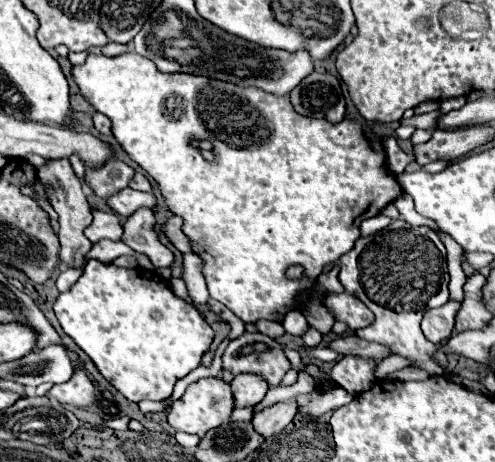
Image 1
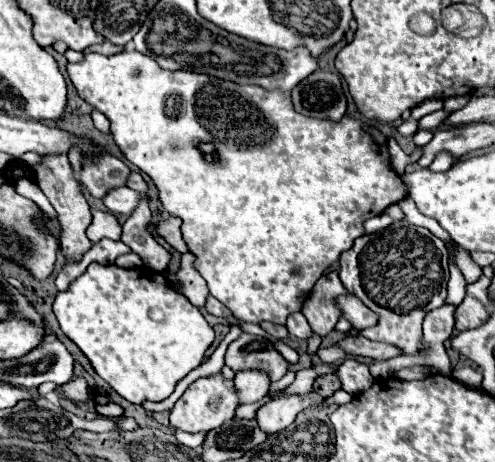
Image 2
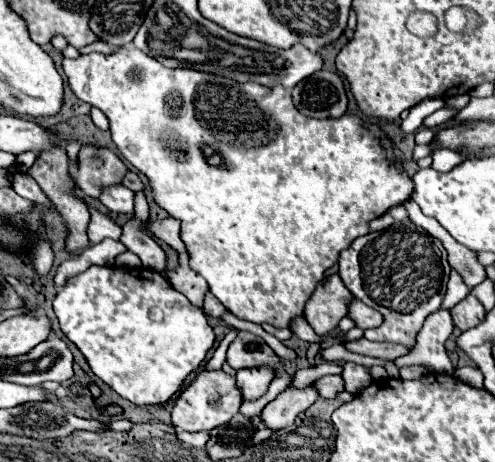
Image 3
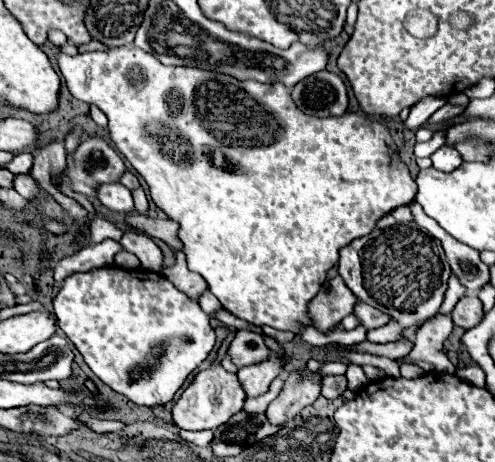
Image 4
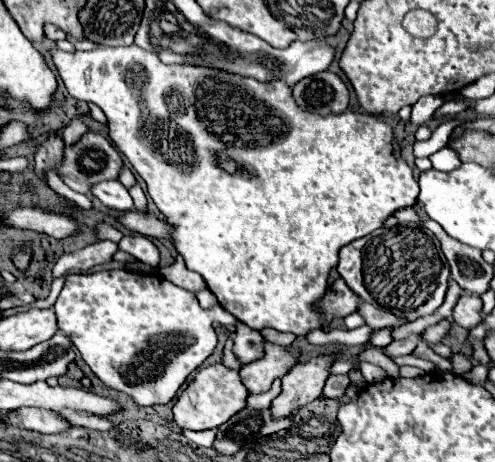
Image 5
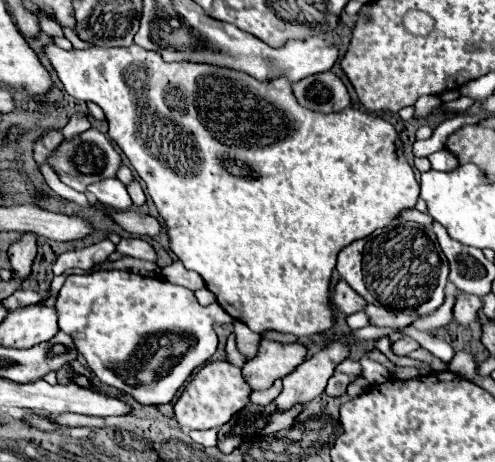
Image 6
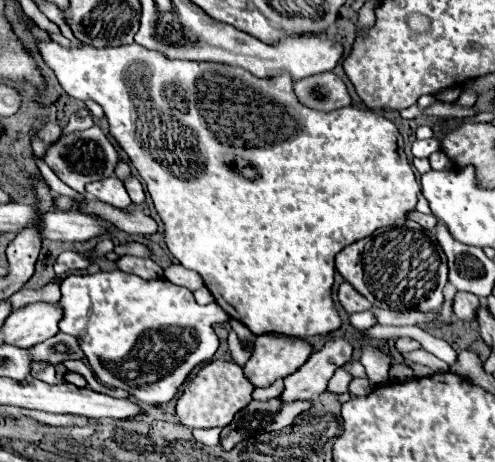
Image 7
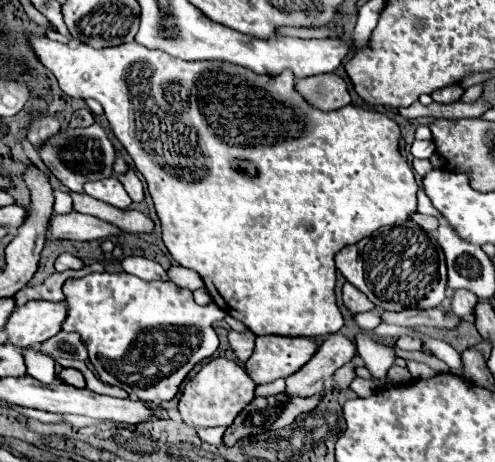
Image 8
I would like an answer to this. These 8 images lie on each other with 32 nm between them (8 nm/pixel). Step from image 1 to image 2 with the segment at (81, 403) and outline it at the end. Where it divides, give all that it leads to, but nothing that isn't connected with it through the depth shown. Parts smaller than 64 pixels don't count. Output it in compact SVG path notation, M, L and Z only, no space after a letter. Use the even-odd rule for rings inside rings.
M84 378L70 380L68 384L62 386L62 390L64 390L64 396L74 400L74 402L82 402L82 400L86 400L92 394L92 390L90 390L90 386L88 386L88 382Z

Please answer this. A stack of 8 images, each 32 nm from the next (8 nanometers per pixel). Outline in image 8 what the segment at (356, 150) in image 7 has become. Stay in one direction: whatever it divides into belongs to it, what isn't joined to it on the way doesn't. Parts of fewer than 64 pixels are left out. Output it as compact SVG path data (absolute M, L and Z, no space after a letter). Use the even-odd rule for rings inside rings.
M28 34L28 44L38 56L40 64L48 68L56 80L60 82L60 88L72 96L72 98L94 98L102 104L104 114L112 126L112 132L116 138L124 144L128 154L132 156L136 170L144 176L150 196L156 206L156 214L162 222L162 240L172 254L172 258L184 266L192 268L200 274L204 280L204 286L212 300L232 318L244 322L256 336L260 334L276 334L276 336L326 336L332 332L338 332L344 326L342 312L336 304L336 266L334 266L334 254L342 250L348 244L356 244L362 238L370 236L380 226L394 226L400 222L410 220L410 216L416 212L416 192L418 184L414 180L414 172L406 158L398 152L398 138L400 138L400 126L388 118L386 114L352 106L350 94L346 90L346 82L338 74L324 74L324 76L308 76L298 78L294 88L294 74L292 70L284 70L276 76L262 76L256 74L244 66L236 66L222 60L204 60L204 62L184 62L180 58L172 58L162 50L148 50L146 46L138 42L120 44L114 48L100 48L94 50L92 46L86 46L82 42L54 42L46 36Z

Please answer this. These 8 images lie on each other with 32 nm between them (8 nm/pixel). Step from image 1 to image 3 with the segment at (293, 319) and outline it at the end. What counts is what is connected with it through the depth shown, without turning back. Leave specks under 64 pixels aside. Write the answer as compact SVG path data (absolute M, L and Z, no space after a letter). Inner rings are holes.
M294 318L291 322L290 330L292 330L300 340L306 340L306 342L318 342L318 344L322 344L322 342L326 340L324 336L316 334L316 332L312 330L312 326L310 326L306 320L302 320L302 318Z

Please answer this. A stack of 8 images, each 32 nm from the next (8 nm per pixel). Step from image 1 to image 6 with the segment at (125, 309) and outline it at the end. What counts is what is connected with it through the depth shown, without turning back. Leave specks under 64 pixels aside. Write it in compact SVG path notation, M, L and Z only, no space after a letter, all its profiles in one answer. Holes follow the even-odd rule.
M98 270L94 274L71 274L56 300L58 326L62 332L76 340L78 352L86 358L88 368L100 378L102 384L124 390L140 404L166 404L174 398L178 388L186 382L190 372L202 366L218 348L214 322L234 322L216 302L200 306L194 292L168 282L166 278L142 278L122 270Z

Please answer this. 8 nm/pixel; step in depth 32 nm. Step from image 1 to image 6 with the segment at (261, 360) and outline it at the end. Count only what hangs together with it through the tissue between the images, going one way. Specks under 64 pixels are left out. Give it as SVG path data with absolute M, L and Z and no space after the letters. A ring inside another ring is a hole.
M234 320L232 326L234 326L234 334L236 334L236 342L238 342L240 352L250 360L250 358L256 354L260 334L250 332L250 328L248 328L244 322L240 322L240 320Z

